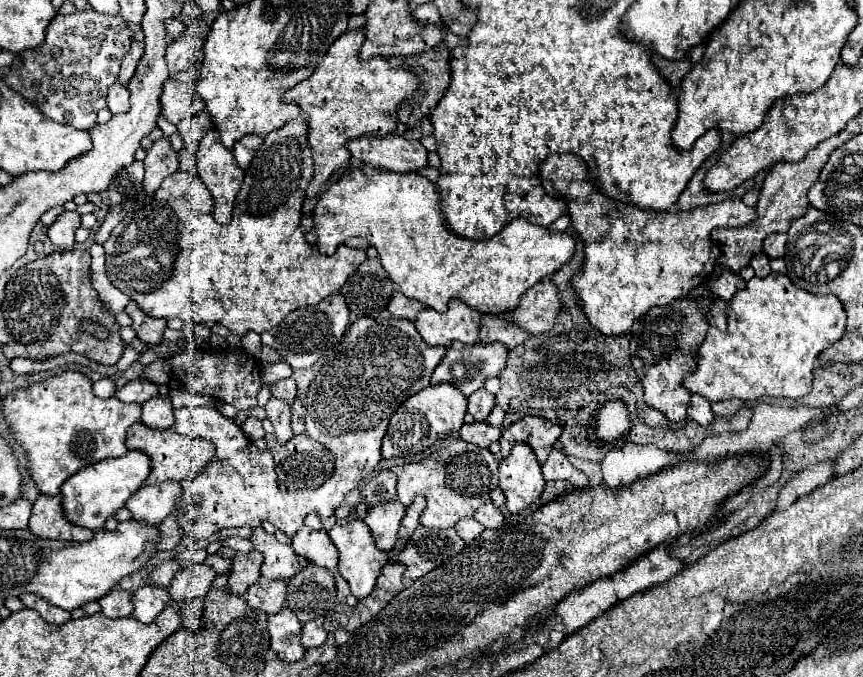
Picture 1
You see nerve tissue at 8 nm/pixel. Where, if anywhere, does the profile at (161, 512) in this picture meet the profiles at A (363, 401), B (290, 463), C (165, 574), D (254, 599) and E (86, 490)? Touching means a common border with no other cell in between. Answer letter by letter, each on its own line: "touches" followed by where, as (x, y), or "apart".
A: touches (178, 497)
B: apart
C: apart
D: apart
E: touches (132, 493)

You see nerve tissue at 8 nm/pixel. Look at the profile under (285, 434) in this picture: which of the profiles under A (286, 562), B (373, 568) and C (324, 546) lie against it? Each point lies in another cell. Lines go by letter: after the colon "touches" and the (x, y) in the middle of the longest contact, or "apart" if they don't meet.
A: apart
B: apart
C: apart

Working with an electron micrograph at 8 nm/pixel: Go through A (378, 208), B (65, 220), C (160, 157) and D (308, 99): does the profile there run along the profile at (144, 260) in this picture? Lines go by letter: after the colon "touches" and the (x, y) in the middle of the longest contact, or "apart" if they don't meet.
A: touches (325, 254)
B: apart
C: touches (161, 183)
D: touches (311, 153)

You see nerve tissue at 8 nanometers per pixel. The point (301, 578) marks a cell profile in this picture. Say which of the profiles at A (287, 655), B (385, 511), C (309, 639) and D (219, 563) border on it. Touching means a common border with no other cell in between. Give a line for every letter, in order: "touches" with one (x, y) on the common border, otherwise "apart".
A: touches (295, 614)
B: apart
C: touches (312, 619)
D: apart

